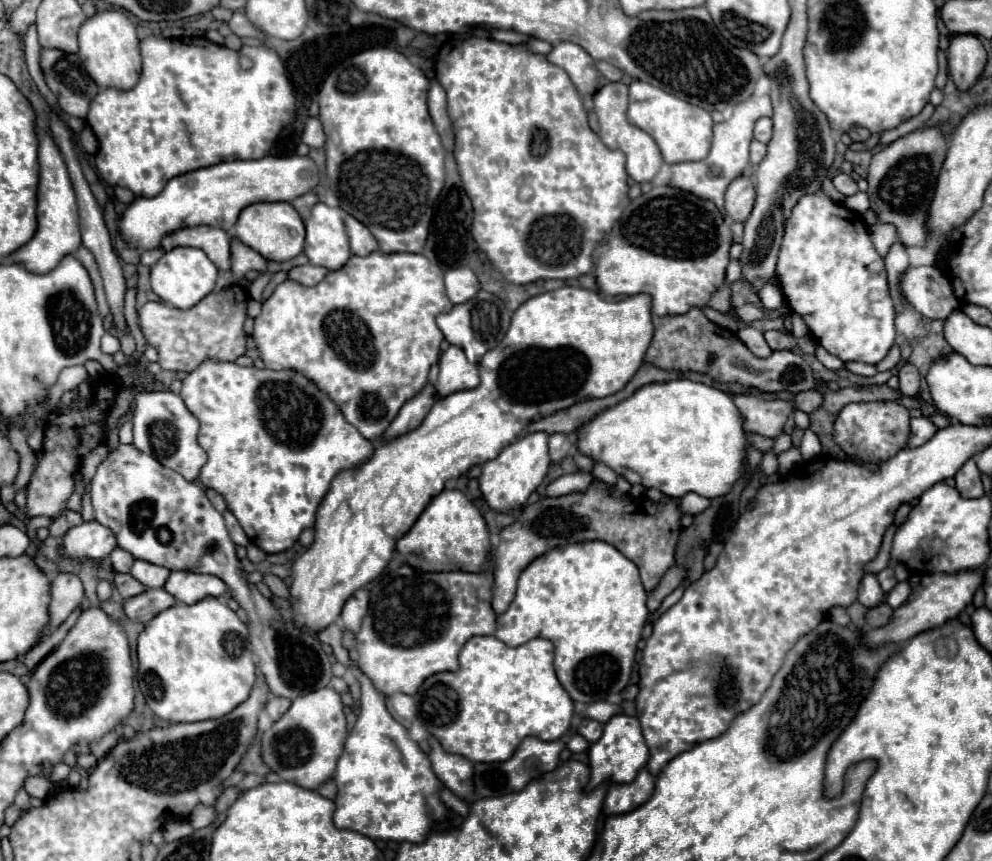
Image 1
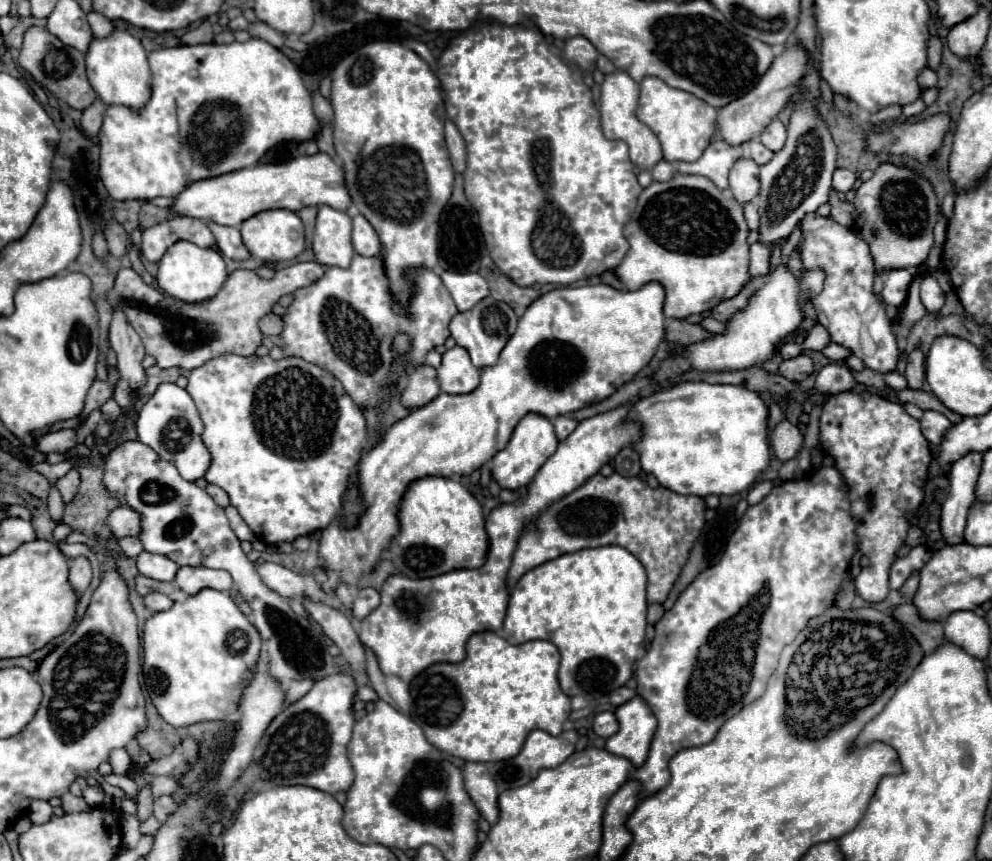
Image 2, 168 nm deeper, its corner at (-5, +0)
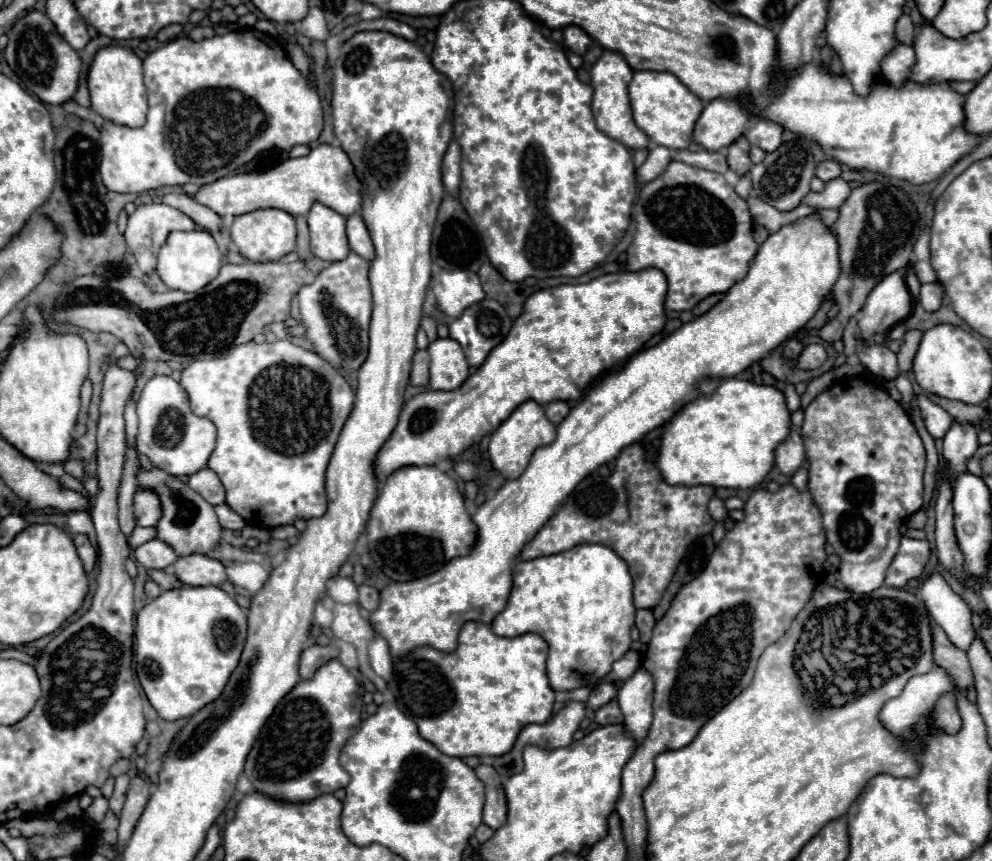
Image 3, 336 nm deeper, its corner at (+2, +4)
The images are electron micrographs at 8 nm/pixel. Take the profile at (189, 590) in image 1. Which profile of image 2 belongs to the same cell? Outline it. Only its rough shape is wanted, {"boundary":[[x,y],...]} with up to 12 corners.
{"boundary":[[183,566],[175,584],[197,594],[203,588],[231,590],[225,570]]}

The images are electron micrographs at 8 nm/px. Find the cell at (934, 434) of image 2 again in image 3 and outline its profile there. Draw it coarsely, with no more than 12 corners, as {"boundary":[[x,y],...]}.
{"boundary":[[926,394],[918,398],[926,430],[944,438],[952,418],[932,404]]}

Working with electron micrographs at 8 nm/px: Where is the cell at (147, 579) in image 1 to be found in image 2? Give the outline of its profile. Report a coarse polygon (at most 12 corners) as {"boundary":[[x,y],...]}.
{"boundary":[[141,552],[143,576],[171,582],[179,566],[167,556]]}

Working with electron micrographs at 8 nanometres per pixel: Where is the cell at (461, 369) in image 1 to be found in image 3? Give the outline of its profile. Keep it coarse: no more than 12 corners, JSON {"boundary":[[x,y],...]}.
{"boundary":[[460,344],[428,346],[430,388],[456,390],[468,378]]}

